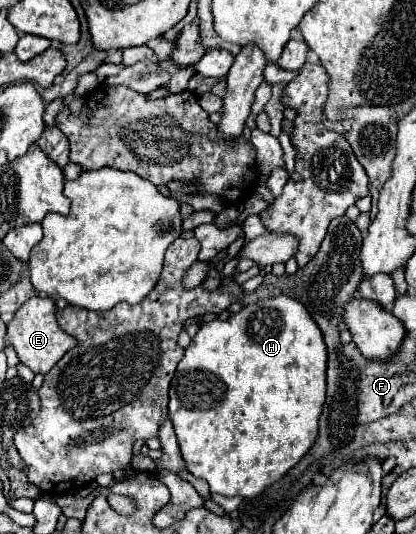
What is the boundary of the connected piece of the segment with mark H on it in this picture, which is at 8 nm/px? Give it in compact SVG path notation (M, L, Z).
M275 297L243 307L227 321L203 323L177 365L169 389L169 419L173 421L181 455L189 473L209 483L211 493L251 499L277 483L313 447L325 403L327 351L323 335L307 309L289 297Z

